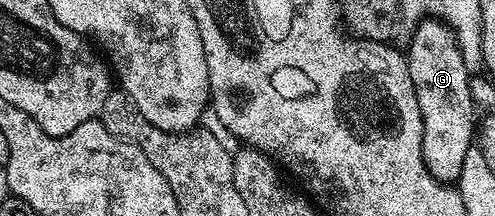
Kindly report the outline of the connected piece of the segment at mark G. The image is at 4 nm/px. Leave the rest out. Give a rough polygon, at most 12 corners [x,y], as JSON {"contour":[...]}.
{"contour":[[441,19],[405,50],[423,160],[454,184],[477,135],[472,76]]}

